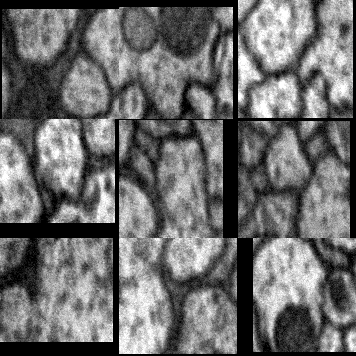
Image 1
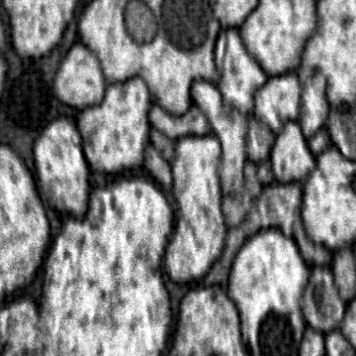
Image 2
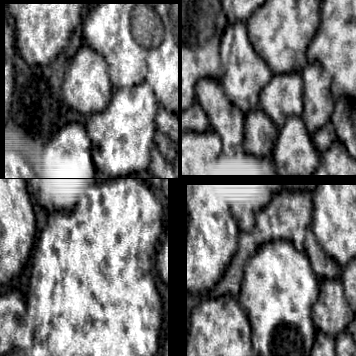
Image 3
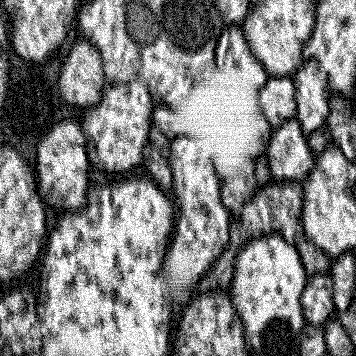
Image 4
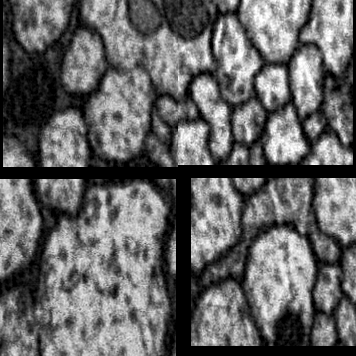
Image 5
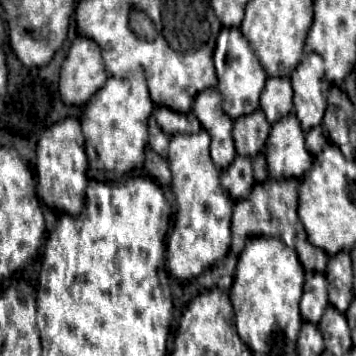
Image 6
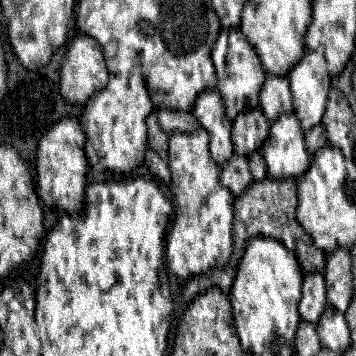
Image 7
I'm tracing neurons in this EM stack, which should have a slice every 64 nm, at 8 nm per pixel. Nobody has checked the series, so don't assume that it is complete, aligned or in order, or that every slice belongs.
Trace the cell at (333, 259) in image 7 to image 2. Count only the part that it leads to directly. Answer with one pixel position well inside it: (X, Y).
(344, 263)

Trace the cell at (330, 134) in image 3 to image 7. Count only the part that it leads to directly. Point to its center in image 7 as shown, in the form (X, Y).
(316, 139)

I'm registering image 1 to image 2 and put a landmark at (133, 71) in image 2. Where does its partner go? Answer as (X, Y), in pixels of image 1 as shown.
(131, 79)

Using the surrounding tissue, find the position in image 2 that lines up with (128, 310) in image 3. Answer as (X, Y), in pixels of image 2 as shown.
(136, 307)

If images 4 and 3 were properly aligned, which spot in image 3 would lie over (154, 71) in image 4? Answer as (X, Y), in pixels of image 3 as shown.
(159, 75)

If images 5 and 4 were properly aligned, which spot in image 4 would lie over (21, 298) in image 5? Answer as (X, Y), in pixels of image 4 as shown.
(23, 297)

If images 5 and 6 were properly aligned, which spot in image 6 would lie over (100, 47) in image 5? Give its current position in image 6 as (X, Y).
(98, 58)

